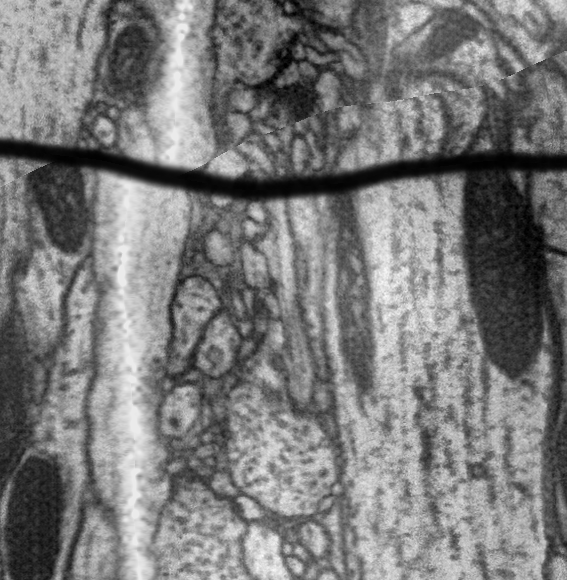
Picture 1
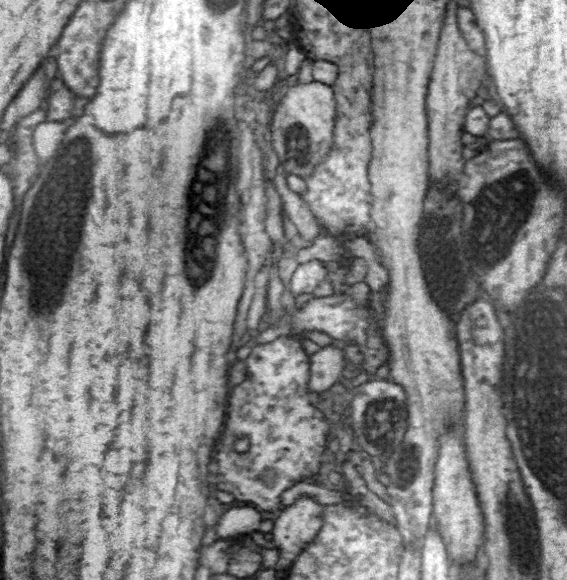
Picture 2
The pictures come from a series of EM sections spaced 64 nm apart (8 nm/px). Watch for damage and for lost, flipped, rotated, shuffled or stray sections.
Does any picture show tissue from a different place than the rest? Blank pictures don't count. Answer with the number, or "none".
none

